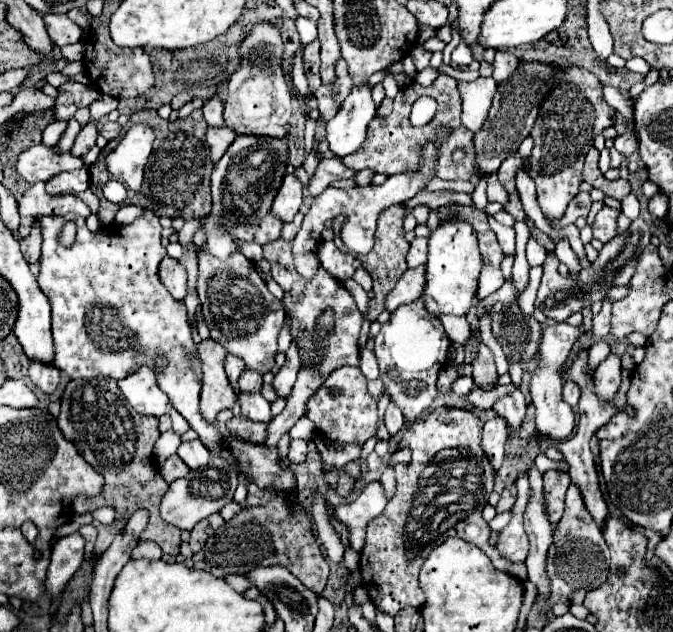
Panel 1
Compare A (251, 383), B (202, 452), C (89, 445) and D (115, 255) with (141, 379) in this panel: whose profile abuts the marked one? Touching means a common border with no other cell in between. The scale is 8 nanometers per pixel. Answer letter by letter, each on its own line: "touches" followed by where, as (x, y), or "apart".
A: apart
B: apart
C: touches (131, 404)
D: touches (157, 376)

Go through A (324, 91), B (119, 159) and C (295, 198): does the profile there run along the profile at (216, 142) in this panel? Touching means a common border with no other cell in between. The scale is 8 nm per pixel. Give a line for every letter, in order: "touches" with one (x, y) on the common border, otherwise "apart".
A: apart
B: apart
C: apart

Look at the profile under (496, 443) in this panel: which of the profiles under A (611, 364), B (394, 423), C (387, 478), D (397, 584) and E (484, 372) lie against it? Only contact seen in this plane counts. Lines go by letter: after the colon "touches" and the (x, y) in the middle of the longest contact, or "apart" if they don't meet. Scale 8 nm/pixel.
A: apart
B: apart
C: apart
D: touches (484, 451)
E: apart

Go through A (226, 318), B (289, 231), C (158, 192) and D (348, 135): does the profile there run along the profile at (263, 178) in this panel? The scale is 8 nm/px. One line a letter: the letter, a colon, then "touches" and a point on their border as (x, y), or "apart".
A: touches (218, 257)
B: apart
C: touches (210, 192)
D: apart

